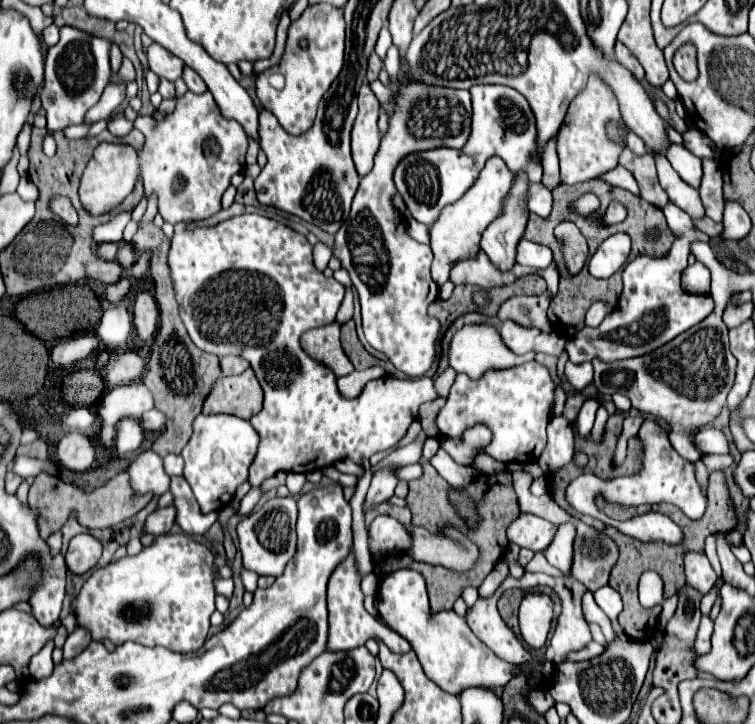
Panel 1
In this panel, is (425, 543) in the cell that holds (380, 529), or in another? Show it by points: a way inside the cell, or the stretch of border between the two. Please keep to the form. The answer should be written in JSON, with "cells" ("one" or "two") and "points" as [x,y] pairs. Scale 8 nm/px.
{"cells":"two","points":[[368,530],[376,517],[390,516],[394,519],[397,519],[407,529],[407,532],[411,535],[411,547],[408,549],[407,553]]}

